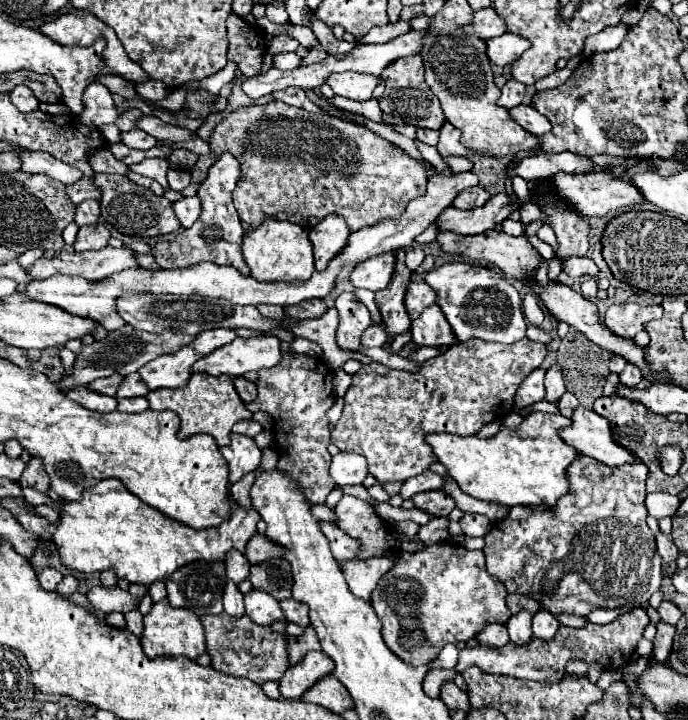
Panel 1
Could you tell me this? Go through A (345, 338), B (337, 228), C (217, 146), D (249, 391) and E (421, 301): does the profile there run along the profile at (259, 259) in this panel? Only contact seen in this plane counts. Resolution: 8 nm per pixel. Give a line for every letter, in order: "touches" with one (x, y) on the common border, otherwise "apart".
A: apart
B: touches (311, 250)
C: touches (283, 220)
D: apart
E: apart

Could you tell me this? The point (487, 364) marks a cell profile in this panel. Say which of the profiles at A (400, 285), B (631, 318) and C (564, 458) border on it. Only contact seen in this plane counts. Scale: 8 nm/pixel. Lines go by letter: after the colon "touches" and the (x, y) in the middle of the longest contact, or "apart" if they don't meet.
A: apart
B: apart
C: touches (442, 432)

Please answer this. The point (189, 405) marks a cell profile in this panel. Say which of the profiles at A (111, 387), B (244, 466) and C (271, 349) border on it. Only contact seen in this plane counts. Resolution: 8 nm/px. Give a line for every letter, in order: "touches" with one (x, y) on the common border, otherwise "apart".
A: apart
B: touches (229, 440)
C: touches (213, 375)

